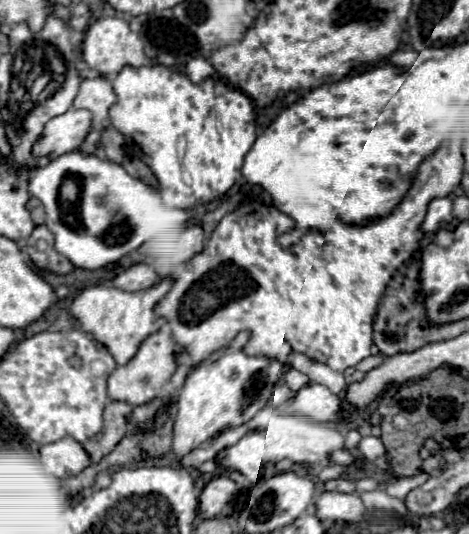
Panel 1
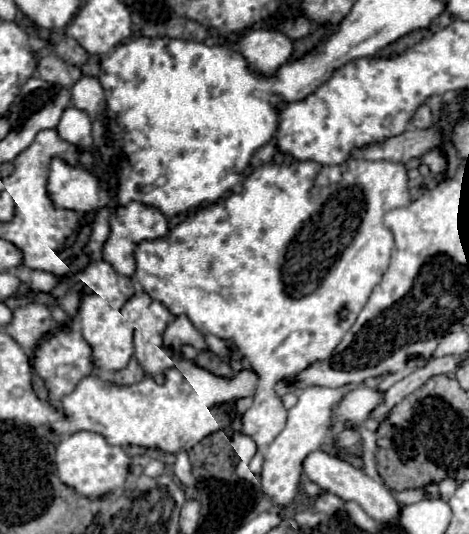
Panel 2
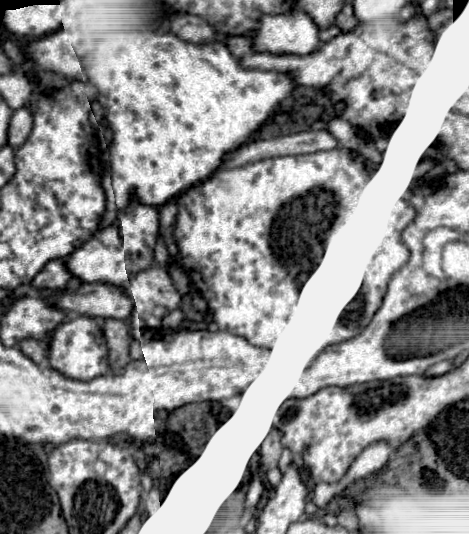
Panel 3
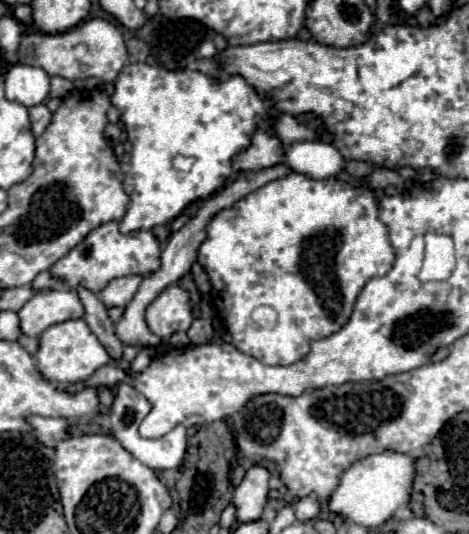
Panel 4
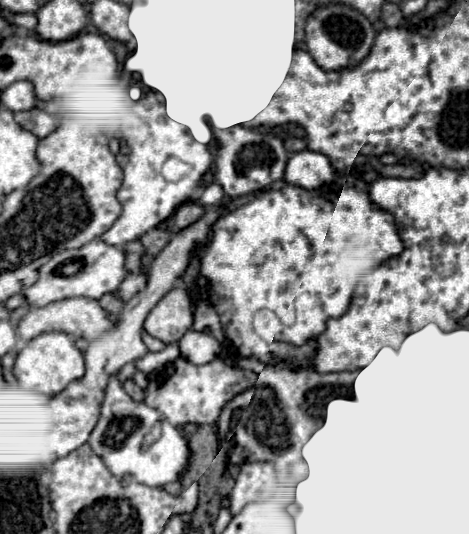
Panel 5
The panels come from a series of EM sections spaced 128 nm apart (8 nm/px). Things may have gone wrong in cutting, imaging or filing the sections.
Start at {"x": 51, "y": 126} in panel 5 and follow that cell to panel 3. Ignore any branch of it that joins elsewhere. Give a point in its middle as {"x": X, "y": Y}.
{"x": 19, "y": 129}

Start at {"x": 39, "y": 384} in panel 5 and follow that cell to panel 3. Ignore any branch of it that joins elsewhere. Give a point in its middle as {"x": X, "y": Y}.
{"x": 78, "y": 350}

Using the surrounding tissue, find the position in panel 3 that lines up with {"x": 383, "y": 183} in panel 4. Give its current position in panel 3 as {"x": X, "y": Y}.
{"x": 366, "y": 161}

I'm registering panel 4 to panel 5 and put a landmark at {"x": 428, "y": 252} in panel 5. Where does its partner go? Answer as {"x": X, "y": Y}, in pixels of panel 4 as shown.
{"x": 421, "y": 263}

